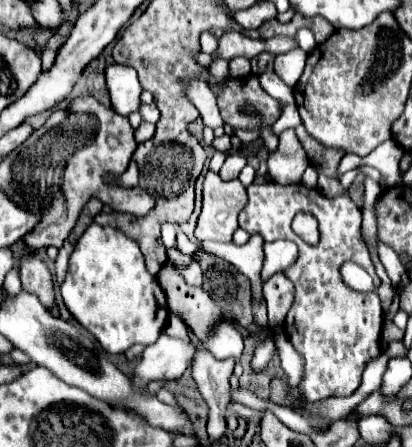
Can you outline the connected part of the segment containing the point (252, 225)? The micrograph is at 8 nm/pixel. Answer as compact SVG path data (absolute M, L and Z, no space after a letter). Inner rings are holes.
M276 182L252 184L248 190L248 204L240 212L240 228L250 234L262 234L266 242L272 240L292 240L298 244L298 260L284 274L292 280L296 294L292 304L296 332L300 336L298 354L304 358L304 372L298 388L304 392L306 400L318 402L330 396L350 396L362 378L366 362L381 352L381 332L384 325L384 314L376 292L358 292L344 284L340 266L346 260L360 264L372 278L374 286L380 284L370 254L360 238L360 208L342 194L336 198L326 198L314 188L302 184L282 186ZM300 212L310 212L320 226L320 242L308 246L300 240L292 228L292 218Z

